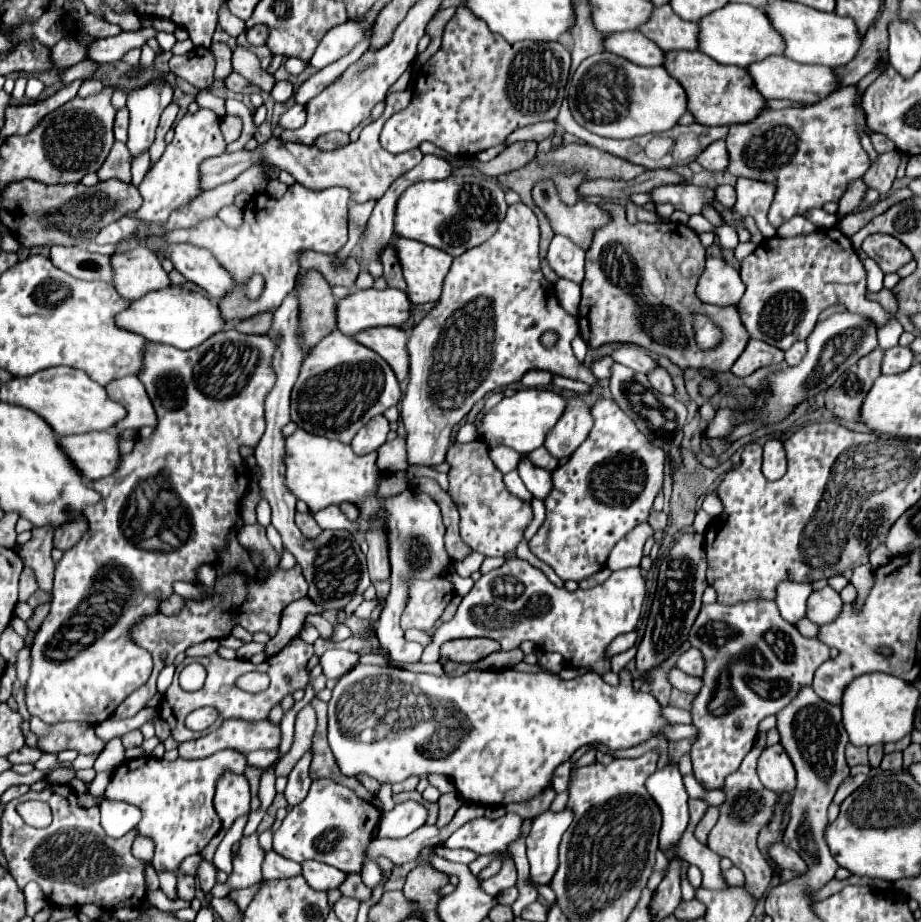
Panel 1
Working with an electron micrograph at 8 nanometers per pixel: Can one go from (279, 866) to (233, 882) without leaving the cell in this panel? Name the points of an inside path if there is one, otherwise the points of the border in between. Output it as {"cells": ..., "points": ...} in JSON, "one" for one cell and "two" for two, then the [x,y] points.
{"cells":"two","points":[[264,879],[262,874],[262,864],[266,852]]}

